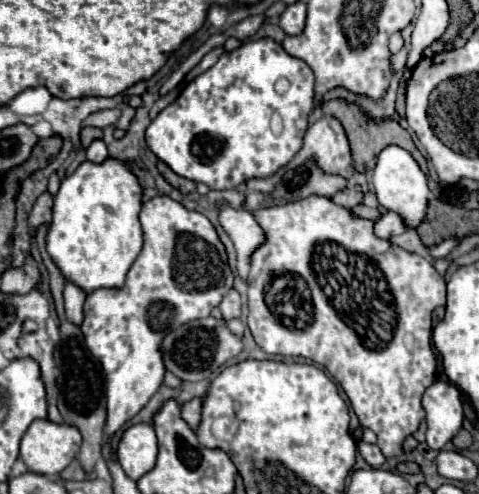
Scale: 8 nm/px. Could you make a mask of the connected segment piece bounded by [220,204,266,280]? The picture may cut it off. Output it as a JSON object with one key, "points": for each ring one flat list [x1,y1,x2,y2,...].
{"points":[[220,204,220,208,222,208,220,224,230,236,230,240,234,242,234,248,238,254,238,272,246,280,250,272,250,252,254,252,254,248,258,248,258,244,266,240,266,232,258,228,258,222,254,220,252,212,248,210,236,212,226,204]]}

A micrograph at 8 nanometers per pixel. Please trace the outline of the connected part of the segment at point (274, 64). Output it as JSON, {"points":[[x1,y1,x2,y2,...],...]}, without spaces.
{"points":[[260,38,242,44,232,52,224,52,210,70,188,82,180,96,150,122,146,130,146,144,178,176,184,176,192,182,202,182,212,190,228,190,248,182,254,176,274,176,282,166,286,166,302,148,302,136,306,134,312,106,312,68,290,56,272,38]]}

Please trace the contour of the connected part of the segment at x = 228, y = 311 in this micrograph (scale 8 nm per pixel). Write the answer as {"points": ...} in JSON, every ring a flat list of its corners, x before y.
{"points":[[230,290,224,300,220,302,220,310,222,310,222,316,224,320,232,320,232,318,240,318,240,308,242,308,242,302,240,302,240,294,236,290]]}

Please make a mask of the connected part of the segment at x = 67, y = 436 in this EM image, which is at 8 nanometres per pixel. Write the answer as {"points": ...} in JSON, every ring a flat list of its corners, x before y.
{"points":[[34,420,22,438,20,456,32,472,54,476,70,464,80,444,82,436,72,424]]}

